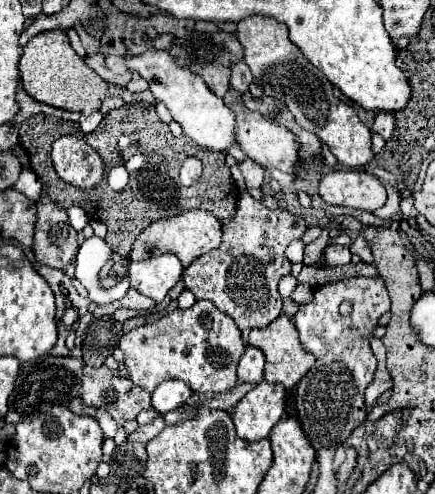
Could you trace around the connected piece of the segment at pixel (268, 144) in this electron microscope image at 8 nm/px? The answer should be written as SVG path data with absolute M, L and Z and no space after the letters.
M230 89L224 95L224 103L236 115L236 143L242 147L242 151L246 153L246 157L254 159L256 163L260 163L266 169L274 167L274 169L280 169L284 173L292 173L292 169L296 169L298 143L296 143L296 137L288 129L284 129L284 127L280 127L280 125L264 119L256 111L248 111L244 107L244 103L242 103L242 93L238 93L236 89Z

